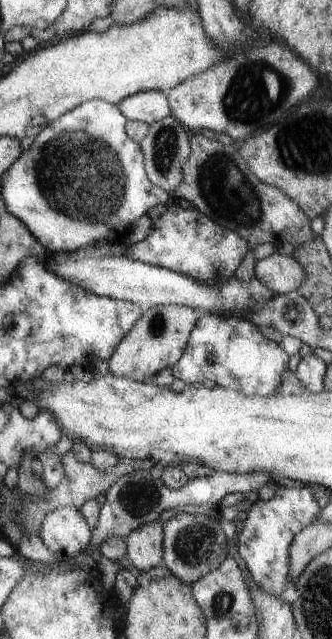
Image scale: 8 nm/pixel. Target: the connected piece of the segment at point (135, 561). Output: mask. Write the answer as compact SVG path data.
M160 521L142 524L125 536L125 558L137 572L158 566L162 559L162 528Z

